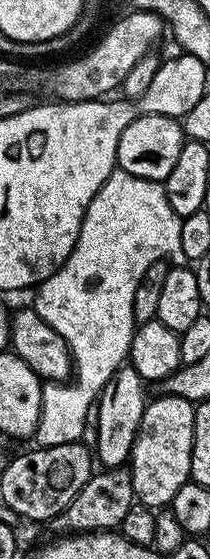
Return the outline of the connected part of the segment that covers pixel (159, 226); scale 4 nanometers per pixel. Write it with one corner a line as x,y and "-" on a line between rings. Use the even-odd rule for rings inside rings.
119,168
113,171
112,176
106,180
101,186
100,191
92,198
91,204
85,210
85,218
81,222
80,236
77,238
77,243
73,247
72,253
66,258
66,263
46,278
38,285
36,289
35,303
33,309
37,315
49,326
55,328
66,343
69,345
70,354
74,359
74,373
77,380
75,384
67,382
61,385
60,383
44,383
41,390
41,420
37,422
37,429
34,431
34,439
37,438
37,444
40,447
58,446
59,444
80,441
84,426
84,418
96,401
97,395
104,390
104,386
112,378
114,371
120,369
120,366
126,361
129,355
130,344
133,343
133,331
137,327
137,321
134,316
134,296
144,278
148,275
147,270
154,264
155,261
169,256
171,254
178,255
181,250
181,218
176,214
170,206
170,202
166,198
164,187
153,181
143,180
141,177
133,177
129,173
125,173

